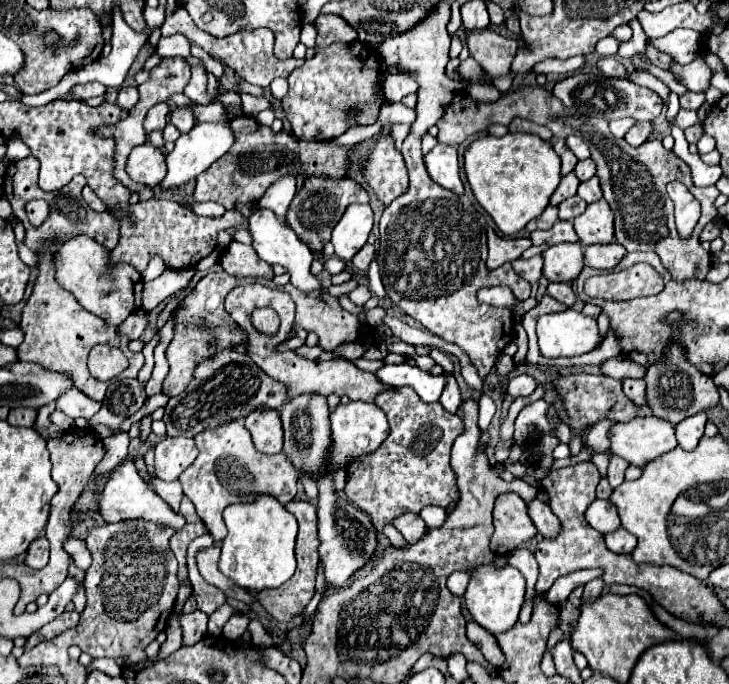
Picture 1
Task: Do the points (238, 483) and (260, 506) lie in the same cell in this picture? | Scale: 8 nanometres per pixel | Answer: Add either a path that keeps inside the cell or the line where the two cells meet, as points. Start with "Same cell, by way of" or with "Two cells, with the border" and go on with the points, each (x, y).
Two cells, with the border (222, 541), (227, 536), (223, 513), (228, 506), (252, 501), (257, 495), (275, 496), (281, 503), (286, 505)

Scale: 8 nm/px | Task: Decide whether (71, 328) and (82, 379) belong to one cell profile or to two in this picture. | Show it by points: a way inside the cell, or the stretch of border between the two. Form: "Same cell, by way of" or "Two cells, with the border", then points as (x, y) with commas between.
Same cell, by way of (66, 354)

